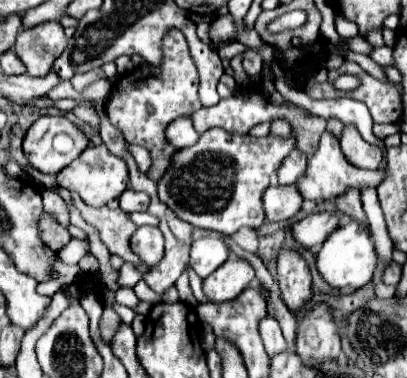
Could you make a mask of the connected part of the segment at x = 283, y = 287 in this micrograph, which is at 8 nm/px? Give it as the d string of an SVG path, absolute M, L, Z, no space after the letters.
M282 248L278 254L278 286L282 300L292 312L300 312L310 296L310 268L298 250Z

